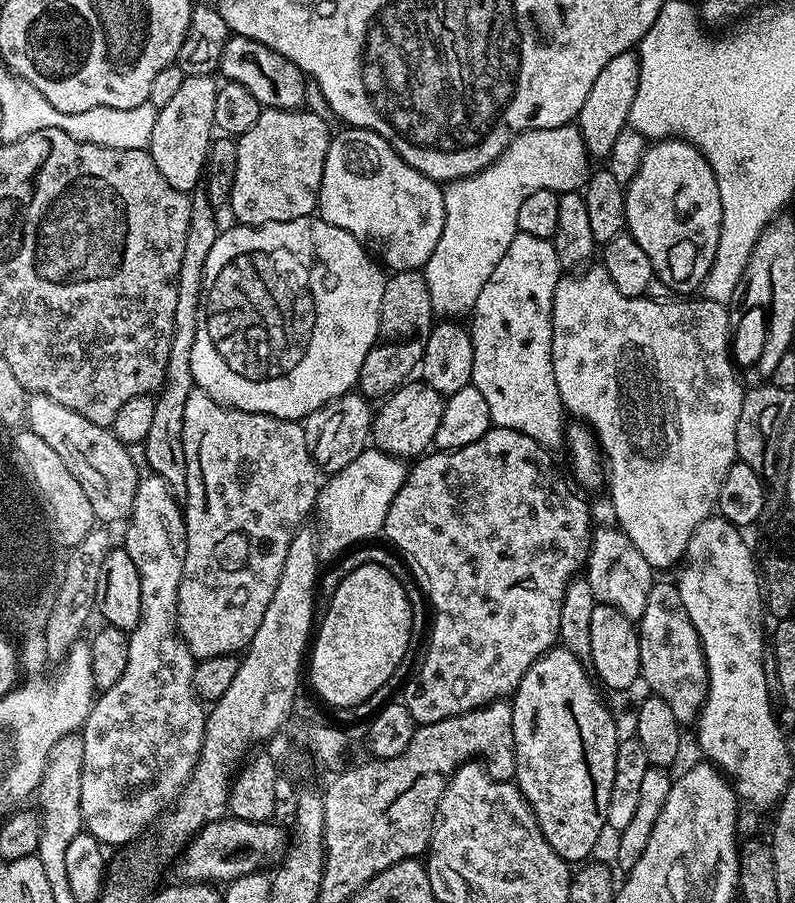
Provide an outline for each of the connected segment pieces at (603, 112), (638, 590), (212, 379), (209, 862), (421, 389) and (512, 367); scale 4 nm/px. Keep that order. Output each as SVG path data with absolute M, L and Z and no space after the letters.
M635 51L618 54L618 58L610 58L606 66L594 78L594 86L590 86L590 94L586 94L586 102L582 102L582 110L578 117L578 127L584 139L584 149L589 157L606 158L610 154L610 146L614 146L614 138L622 129L629 127L628 115L634 106L634 94L638 94L640 81L640 58Z
M597 527L592 533L592 545L586 561L586 579L598 604L609 604L614 610L622 610L626 618L639 622L646 610L646 598L654 583L654 569L642 558L638 546L626 538L619 527Z
M316 214L294 218L290 222L237 226L229 232L221 232L210 250L210 258L206 258L200 291L198 334L194 334L194 350L186 357L186 368L188 364L192 371L190 379L193 385L199 391L210 394L210 398L214 398L219 404L227 404L229 408L237 408L243 412L261 412L283 420L303 421L314 410L326 406L326 402L357 387L359 371L362 370L366 354L376 344L379 334L379 310L385 279L385 269L377 263L367 248L360 245L354 234L338 230L338 226L330 226L330 222L320 219Z
M235 818L215 820L197 832L175 857L175 879L189 884L220 882L216 880L231 882L251 872L261 871L267 860L275 861L285 848L284 832L276 822L259 824Z
M407 382L387 397L375 409L372 417L371 443L381 452L389 452L401 458L419 458L433 447L438 434L438 422L442 422L445 397L438 394L429 384Z
M517 232L510 246L506 246L506 254L502 254L498 266L494 266L494 274L490 274L486 286L482 286L470 313L470 331L474 346L471 383L482 393L482 398L486 398L493 425L518 430L518 434L534 438L538 446L549 450L563 449L566 444L566 413L558 394L558 382L554 382L552 361L552 307L554 290L561 275L560 259L551 240Z

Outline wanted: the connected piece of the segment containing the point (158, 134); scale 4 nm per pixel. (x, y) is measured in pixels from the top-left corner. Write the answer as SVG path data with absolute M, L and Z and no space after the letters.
M185 76L174 98L156 113L154 134L147 152L158 166L158 174L174 186L174 190L191 194L201 187L204 165L208 162L208 148L214 139L214 98L218 87L212 76Z

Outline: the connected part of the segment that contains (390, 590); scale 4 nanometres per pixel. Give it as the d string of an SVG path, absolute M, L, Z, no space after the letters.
M383 563L360 564L357 568L348 568L342 582L332 592L332 599L327 601L328 613L321 615L314 639L310 644L310 659L306 664L306 676L312 679L311 691L329 709L351 709L366 702L372 694L398 669L406 654L407 643L410 640L412 607L404 593L402 581L394 578L389 568Z

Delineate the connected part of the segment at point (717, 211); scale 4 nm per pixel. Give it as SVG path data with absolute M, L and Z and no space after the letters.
M669 138L667 140L658 140L649 143L644 150L644 157L638 166L638 174L634 174L634 178L624 189L624 197L626 198L626 232L634 238L634 242L638 242L638 246L642 246L642 250L646 250L646 258L650 258L650 266L654 273L655 279L660 280L668 288L680 292L676 294L692 294L692 292L701 287L706 278L706 274L710 274L710 266L716 257L718 250L718 242L720 241L720 223L722 222L722 198L718 194L718 182L714 178L714 170L710 166L710 162L696 149L693 144L679 138Z

